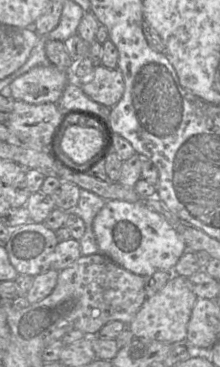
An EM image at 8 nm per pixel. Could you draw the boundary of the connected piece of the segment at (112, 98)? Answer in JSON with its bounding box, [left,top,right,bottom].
[81,65,125,108]

